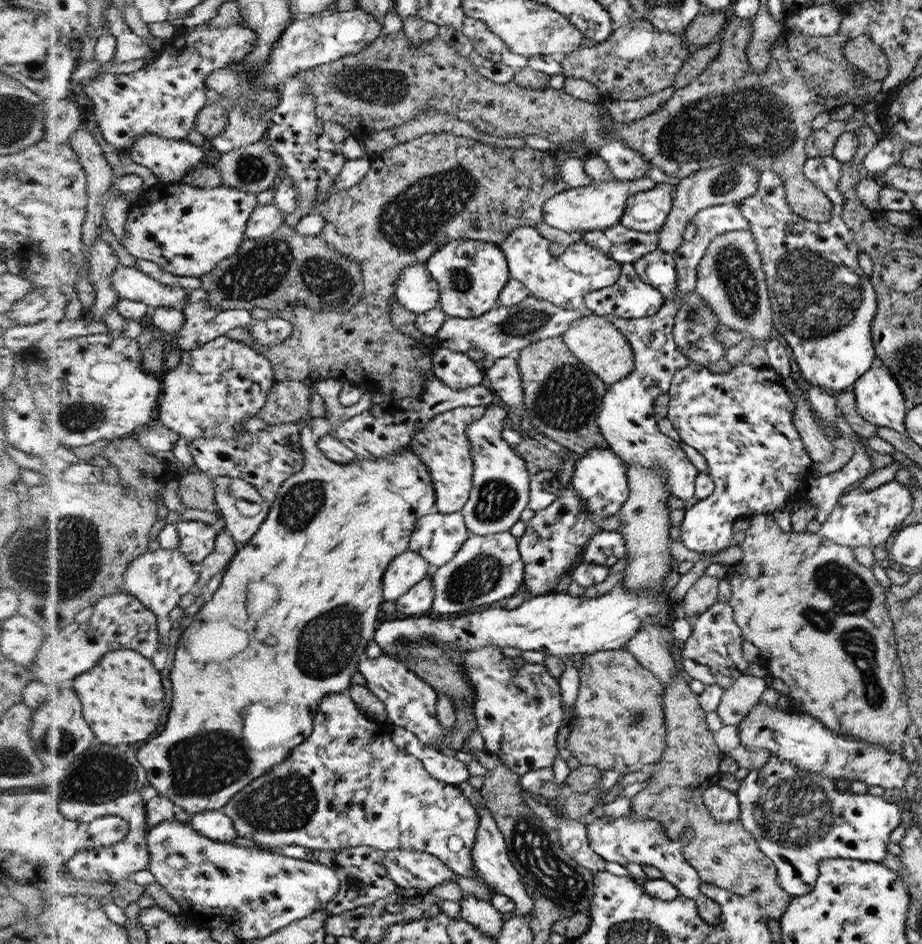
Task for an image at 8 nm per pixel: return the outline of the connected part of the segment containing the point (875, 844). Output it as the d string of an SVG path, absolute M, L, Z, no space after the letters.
M770 755L762 768L750 770L735 792L740 799L743 826L751 831L763 854L769 856L776 868L779 868L779 882L782 883L784 891L794 898L806 896L815 889L821 875L820 863L826 858L881 863L889 853L887 845L891 841L891 835L901 827L900 814L903 804L890 803L883 796L869 793L856 795L850 789L840 791L835 783L834 778L800 770L788 759Z

